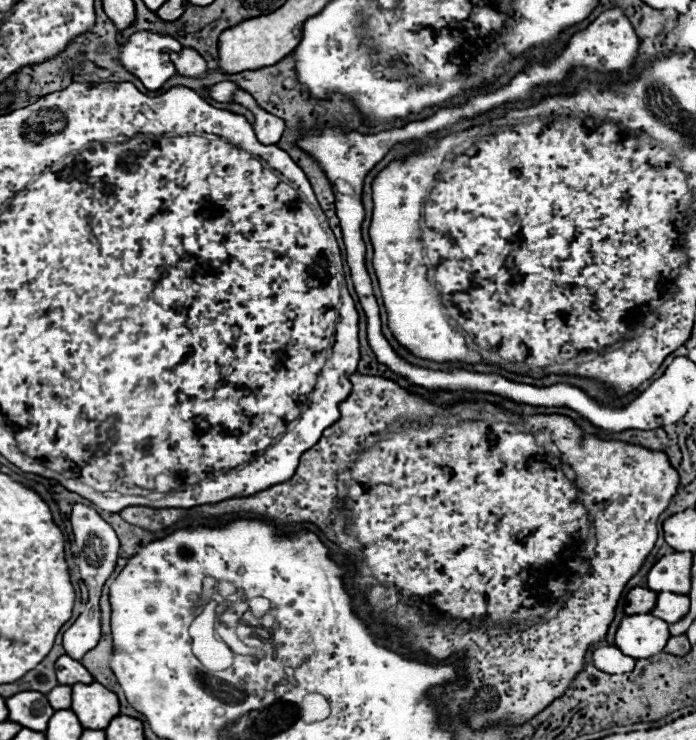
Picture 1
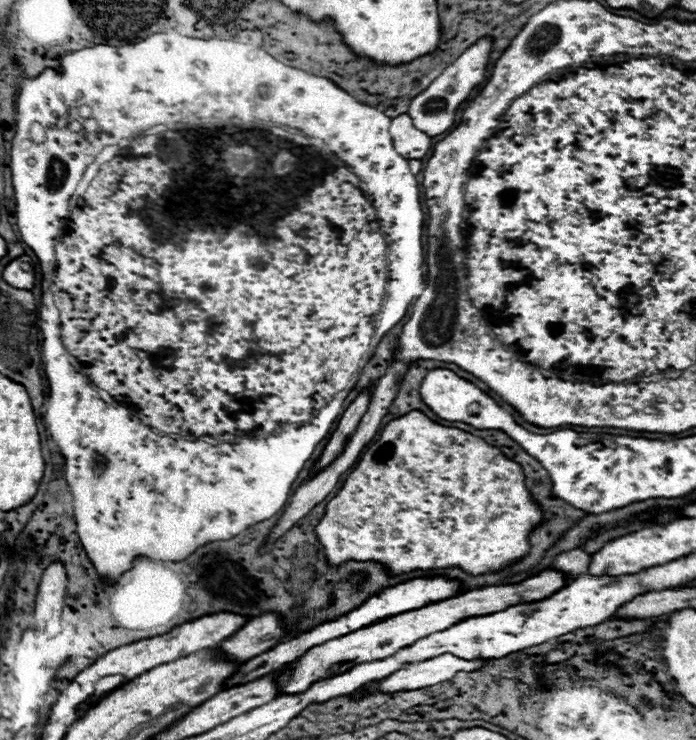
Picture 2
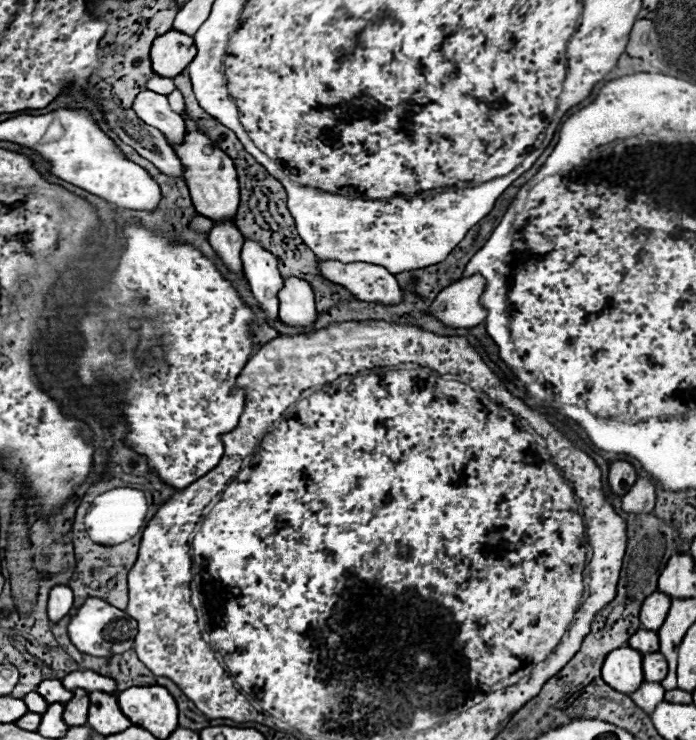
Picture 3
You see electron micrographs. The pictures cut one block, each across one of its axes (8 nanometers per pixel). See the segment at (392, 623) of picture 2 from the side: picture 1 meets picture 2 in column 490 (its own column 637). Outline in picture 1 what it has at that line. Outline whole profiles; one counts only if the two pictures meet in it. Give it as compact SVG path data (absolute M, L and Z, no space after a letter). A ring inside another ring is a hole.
M632 588L628 594L626 594L626 614L642 614L642 612L648 612L654 608L656 604L656 592L648 590L648 588Z

